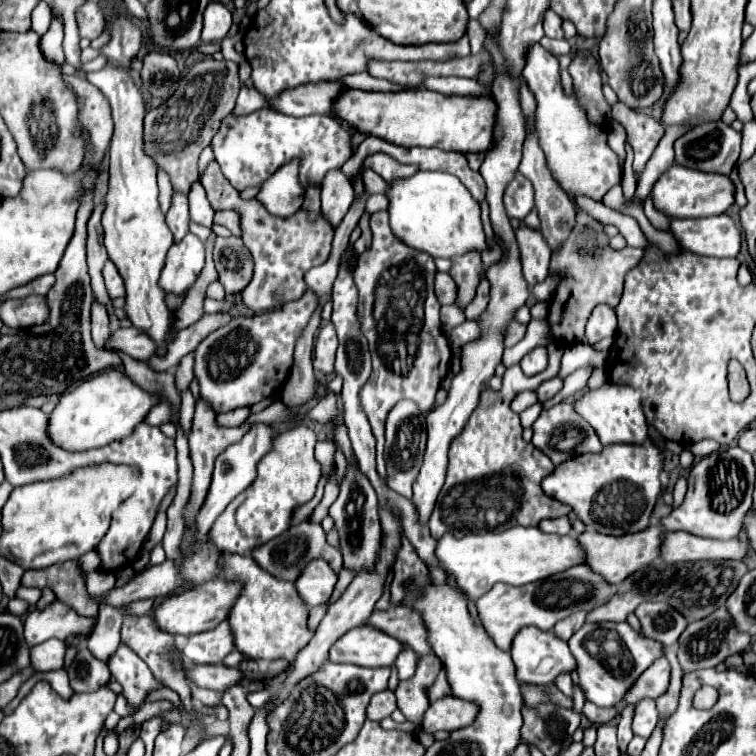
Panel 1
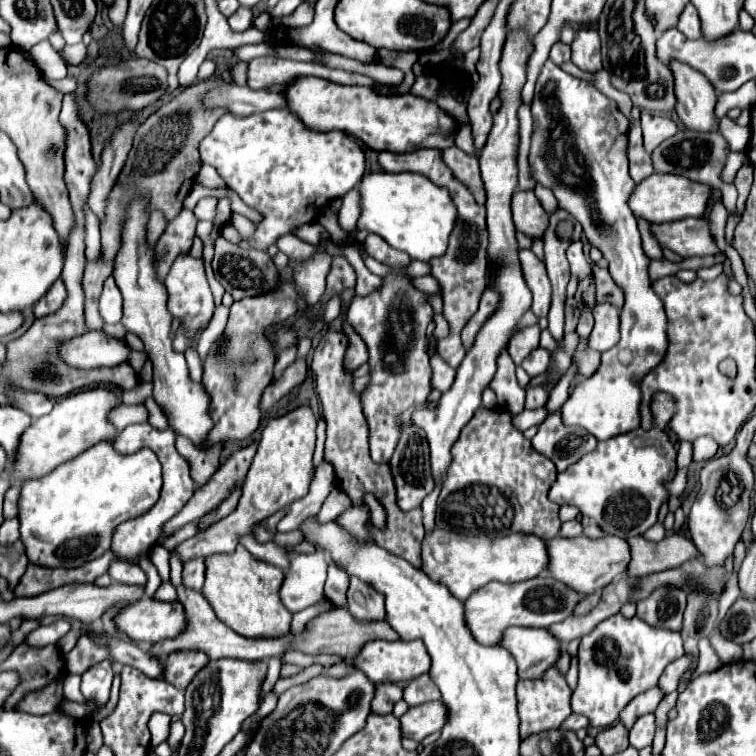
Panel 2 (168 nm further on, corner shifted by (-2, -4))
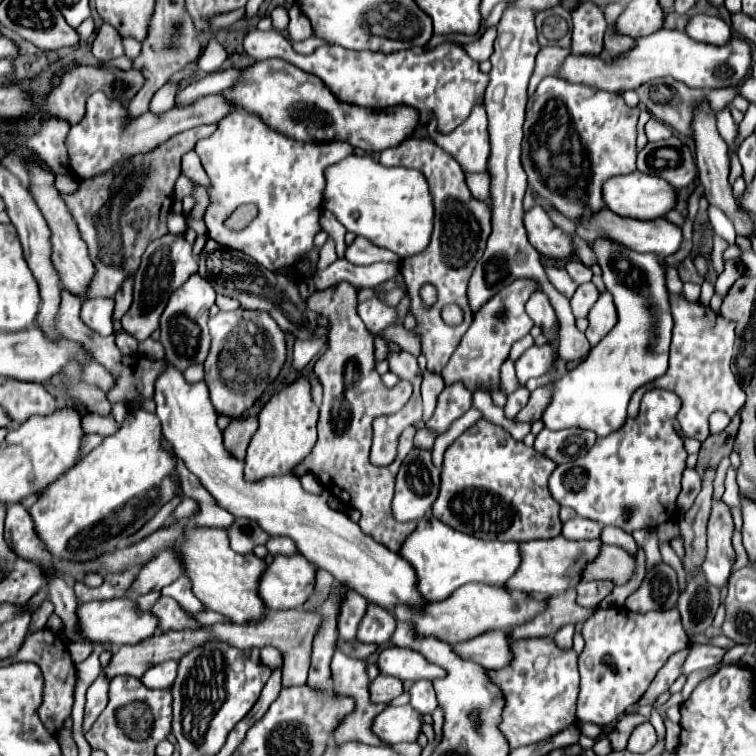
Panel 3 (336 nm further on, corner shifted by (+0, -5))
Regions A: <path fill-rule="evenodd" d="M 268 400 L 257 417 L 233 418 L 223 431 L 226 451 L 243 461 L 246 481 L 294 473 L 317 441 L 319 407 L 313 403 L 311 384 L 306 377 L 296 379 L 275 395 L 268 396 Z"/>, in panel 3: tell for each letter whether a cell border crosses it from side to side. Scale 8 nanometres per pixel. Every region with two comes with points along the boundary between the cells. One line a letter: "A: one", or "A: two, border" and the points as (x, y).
A: two, border (257, 417), (257, 430), (253, 434), (242, 460)

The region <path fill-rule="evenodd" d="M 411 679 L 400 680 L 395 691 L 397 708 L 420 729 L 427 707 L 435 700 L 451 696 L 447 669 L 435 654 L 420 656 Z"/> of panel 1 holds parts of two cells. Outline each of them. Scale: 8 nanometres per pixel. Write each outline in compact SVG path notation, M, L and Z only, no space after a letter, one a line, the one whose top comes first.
M435 654L420 656L418 668L411 679L400 680L395 691L397 708L410 723L420 729L427 707L430 707L427 691L434 684L443 663Z
M441 668L438 672L434 684L427 691L429 704L435 700L442 699L442 697L451 696L451 688L447 679L447 669Z

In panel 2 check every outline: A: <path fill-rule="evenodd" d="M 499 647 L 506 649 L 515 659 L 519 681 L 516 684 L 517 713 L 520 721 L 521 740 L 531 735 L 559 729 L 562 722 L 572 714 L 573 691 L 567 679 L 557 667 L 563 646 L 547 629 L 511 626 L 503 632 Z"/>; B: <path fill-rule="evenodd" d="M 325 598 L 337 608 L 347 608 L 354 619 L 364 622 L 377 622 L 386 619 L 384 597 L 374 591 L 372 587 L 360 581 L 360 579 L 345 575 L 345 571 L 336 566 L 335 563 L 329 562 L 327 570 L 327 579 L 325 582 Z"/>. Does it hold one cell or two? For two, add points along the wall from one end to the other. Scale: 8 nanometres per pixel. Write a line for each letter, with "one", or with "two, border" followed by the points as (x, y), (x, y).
A: two, border (556, 666), (550, 666), (541, 677), (519, 680)
B: two, border (349, 578), (346, 592), (347, 607)

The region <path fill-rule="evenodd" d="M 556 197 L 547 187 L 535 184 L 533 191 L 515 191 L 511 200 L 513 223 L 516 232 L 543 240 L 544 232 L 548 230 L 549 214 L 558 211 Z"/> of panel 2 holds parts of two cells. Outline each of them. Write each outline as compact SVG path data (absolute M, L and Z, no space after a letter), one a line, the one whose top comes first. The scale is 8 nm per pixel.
M539 183L535 184L535 188L533 189L536 198L542 204L542 208L546 210L549 214L558 211L559 206L556 197L550 192L547 187L541 187Z
M515 191L511 200L513 223L516 232L543 240L544 232L548 230L549 213L542 208L534 191Z

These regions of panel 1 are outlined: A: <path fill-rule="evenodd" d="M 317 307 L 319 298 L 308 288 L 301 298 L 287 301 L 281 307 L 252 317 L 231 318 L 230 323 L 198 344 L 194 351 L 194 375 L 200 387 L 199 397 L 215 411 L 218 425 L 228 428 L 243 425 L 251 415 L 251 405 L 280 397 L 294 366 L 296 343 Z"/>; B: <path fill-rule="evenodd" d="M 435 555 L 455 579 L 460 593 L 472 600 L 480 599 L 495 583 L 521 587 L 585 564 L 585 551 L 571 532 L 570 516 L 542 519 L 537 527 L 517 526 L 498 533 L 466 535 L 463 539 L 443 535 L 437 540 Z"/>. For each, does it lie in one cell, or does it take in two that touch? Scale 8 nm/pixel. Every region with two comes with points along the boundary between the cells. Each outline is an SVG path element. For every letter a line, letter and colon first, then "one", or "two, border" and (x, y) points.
A: two, border (249, 408), (247, 406), (240, 406), (217, 414)
B: two, border (537, 525), (543, 532), (560, 535), (570, 533)

